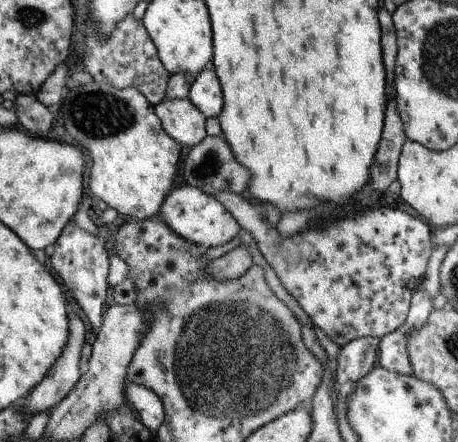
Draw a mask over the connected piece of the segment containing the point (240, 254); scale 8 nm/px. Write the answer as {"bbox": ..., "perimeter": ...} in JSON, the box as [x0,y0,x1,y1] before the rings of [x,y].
{"bbox":[208,243,251,280],"perimeter":[[[241,243],[222,257],[213,259],[208,271],[218,280],[238,279],[243,276],[248,268],[251,268],[251,252],[247,245]]]}

